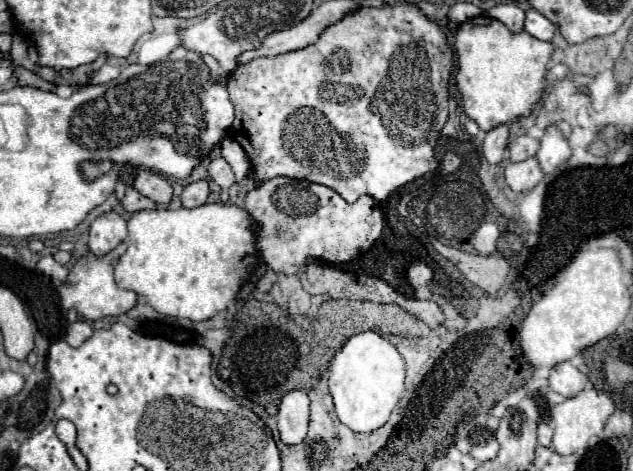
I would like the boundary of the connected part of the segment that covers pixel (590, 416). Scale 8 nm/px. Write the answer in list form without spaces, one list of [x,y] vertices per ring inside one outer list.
[[[584,389],[578,395],[564,399],[558,405],[550,407],[550,419],[554,425],[554,437],[552,447],[560,455],[572,455],[578,451],[578,447],[588,447],[588,441],[602,433],[604,421],[614,411],[614,401],[608,393],[596,391],[596,389]]]

